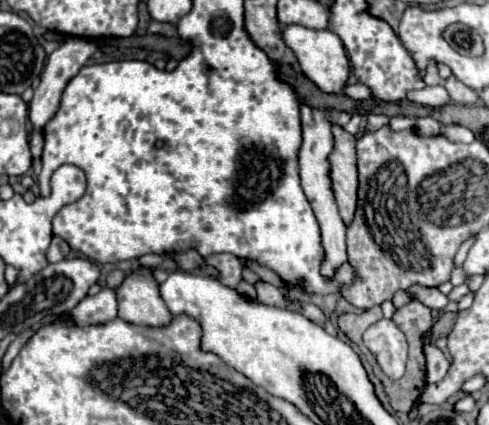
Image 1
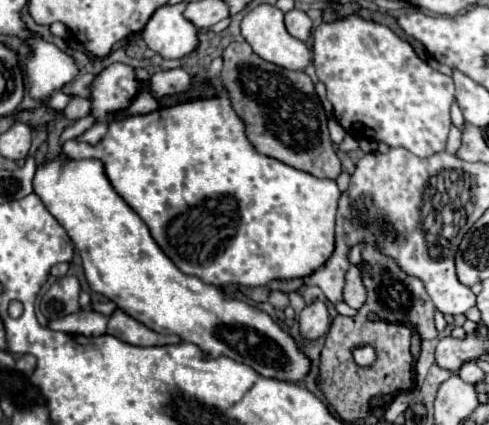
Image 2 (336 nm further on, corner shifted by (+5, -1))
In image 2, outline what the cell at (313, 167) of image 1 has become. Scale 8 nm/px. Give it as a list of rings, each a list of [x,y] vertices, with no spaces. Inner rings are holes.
[[[316,301],[308,307],[304,307],[298,323],[300,323],[300,335],[308,341],[316,341],[318,337],[326,335],[330,321],[328,321],[328,311],[326,311],[324,303]]]

